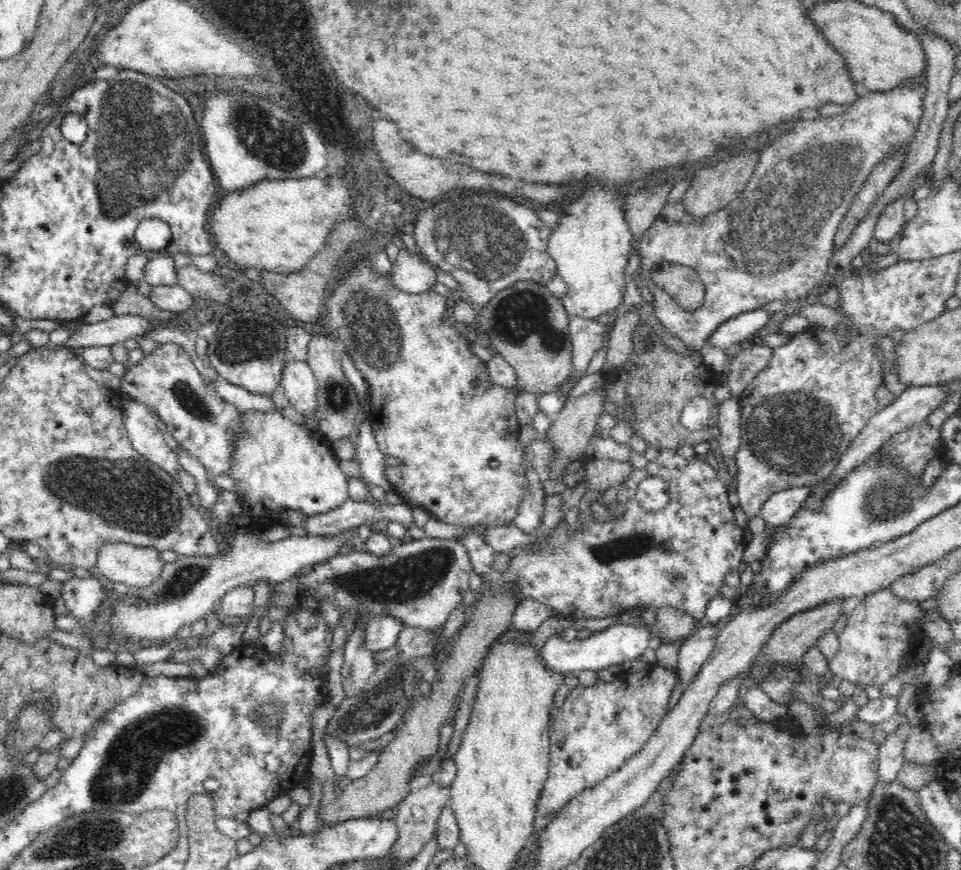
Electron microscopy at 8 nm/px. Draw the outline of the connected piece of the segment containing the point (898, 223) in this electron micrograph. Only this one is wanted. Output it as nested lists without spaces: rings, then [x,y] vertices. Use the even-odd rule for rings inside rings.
[[[896,197],[883,208],[874,227],[874,236],[878,241],[895,244],[899,239],[903,230],[902,226],[908,220],[904,217],[904,199],[905,197]]]

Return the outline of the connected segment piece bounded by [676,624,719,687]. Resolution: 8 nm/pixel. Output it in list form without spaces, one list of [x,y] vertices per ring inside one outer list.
[[[700,624],[688,639],[682,641],[676,666],[682,686],[686,687],[694,680],[701,666],[714,650],[718,632],[719,626]]]

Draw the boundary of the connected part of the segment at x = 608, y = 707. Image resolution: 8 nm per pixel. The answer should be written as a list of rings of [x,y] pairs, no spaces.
[[[656,662],[656,666],[645,667],[636,673],[628,673],[626,681],[614,679],[606,683],[598,679],[595,685],[578,685],[566,696],[551,728],[549,774],[536,804],[536,812],[549,818],[584,789],[589,789],[614,774],[629,758],[644,748],[648,739],[668,714],[668,700],[676,686],[676,670]]]

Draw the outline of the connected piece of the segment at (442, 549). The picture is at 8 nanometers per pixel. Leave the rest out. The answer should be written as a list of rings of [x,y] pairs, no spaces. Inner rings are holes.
[[[427,537],[423,540],[413,540],[408,544],[396,542],[391,552],[383,556],[359,552],[357,549],[345,554],[345,550],[332,556],[322,564],[311,566],[299,582],[299,594],[314,590],[316,600],[333,600],[336,610],[341,617],[352,616],[355,622],[371,618],[366,626],[366,649],[372,652],[388,650],[396,644],[396,640],[404,627],[418,627],[424,631],[436,633],[448,622],[450,614],[461,607],[462,598],[466,591],[472,590],[478,595],[484,590],[484,581],[473,571],[472,562],[466,547],[456,540],[440,540],[440,538]]]

